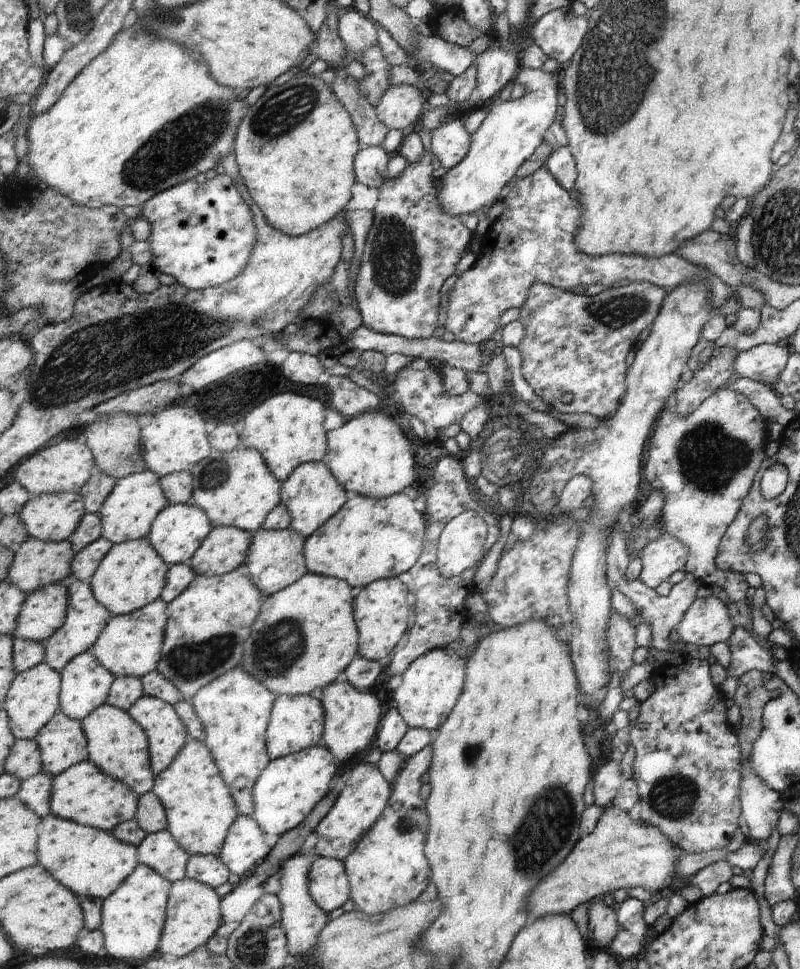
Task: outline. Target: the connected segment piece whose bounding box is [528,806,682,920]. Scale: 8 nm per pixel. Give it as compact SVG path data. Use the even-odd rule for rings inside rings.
M611 806L604 808L604 812L596 831L584 836L564 862L537 884L528 899L532 920L569 915L582 904L621 888L641 886L651 891L658 890L661 894L667 892L677 876L679 850L682 848L669 840L660 828L635 822L633 813L625 809Z

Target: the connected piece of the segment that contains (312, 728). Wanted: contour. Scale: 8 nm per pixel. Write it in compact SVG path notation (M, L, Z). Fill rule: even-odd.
M277 695L268 726L267 748L271 759L280 759L307 748L322 746L326 720L321 700L309 695Z

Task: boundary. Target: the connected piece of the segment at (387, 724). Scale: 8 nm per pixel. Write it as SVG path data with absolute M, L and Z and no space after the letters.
M396 706L389 708L381 717L380 730L377 731L376 745L383 753L391 752L401 744L409 732L409 724Z

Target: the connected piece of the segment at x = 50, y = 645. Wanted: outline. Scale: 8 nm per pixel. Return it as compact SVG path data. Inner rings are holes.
M71 579L68 588L69 606L66 622L59 631L44 642L46 663L52 665L60 673L65 670L73 658L91 651L96 646L97 640L104 634L105 628L108 627L113 617L112 612L97 600L96 593L93 592L92 585L88 581L81 582Z

